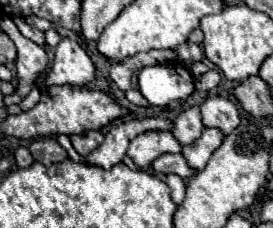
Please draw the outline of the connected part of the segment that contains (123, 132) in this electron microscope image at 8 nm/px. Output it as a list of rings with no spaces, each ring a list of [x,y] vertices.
[[[146,118],[146,120],[130,120],[130,122],[122,122],[114,128],[108,130],[106,140],[102,146],[98,146],[92,154],[88,156],[80,156],[76,154],[76,150],[70,144],[68,136],[58,136],[56,140],[60,142],[60,146],[68,152],[68,158],[74,162],[82,162],[82,164],[92,164],[92,166],[100,166],[104,170],[110,170],[112,166],[120,164],[122,158],[126,156],[128,144],[132,138],[136,138],[138,134],[146,132],[146,130],[172,130],[172,124],[164,118]]]

